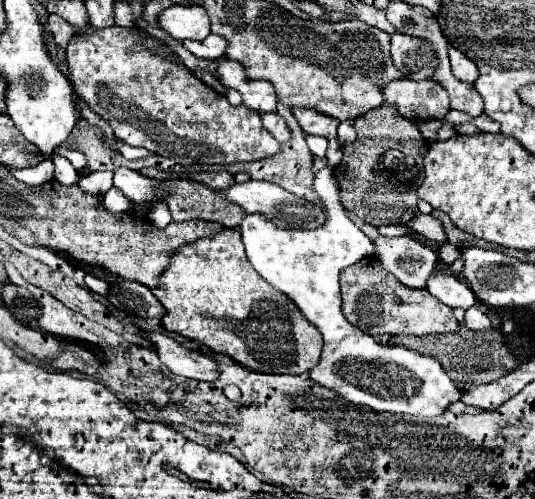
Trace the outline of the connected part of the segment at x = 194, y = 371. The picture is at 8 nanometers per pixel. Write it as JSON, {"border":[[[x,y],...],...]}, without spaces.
{"border":[[[143,331],[143,335],[153,343],[153,349],[157,351],[159,359],[181,377],[199,379],[199,381],[215,381],[219,377],[219,365],[209,359],[207,355],[195,353],[167,337],[165,333],[157,331]]]}

